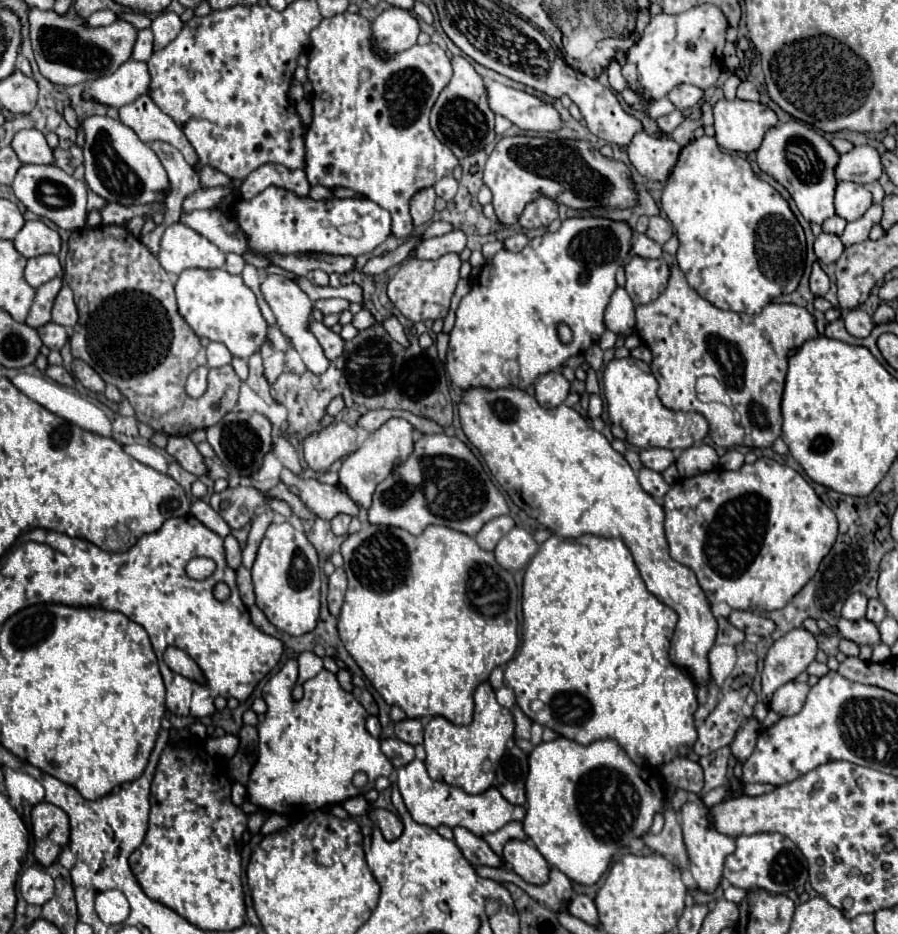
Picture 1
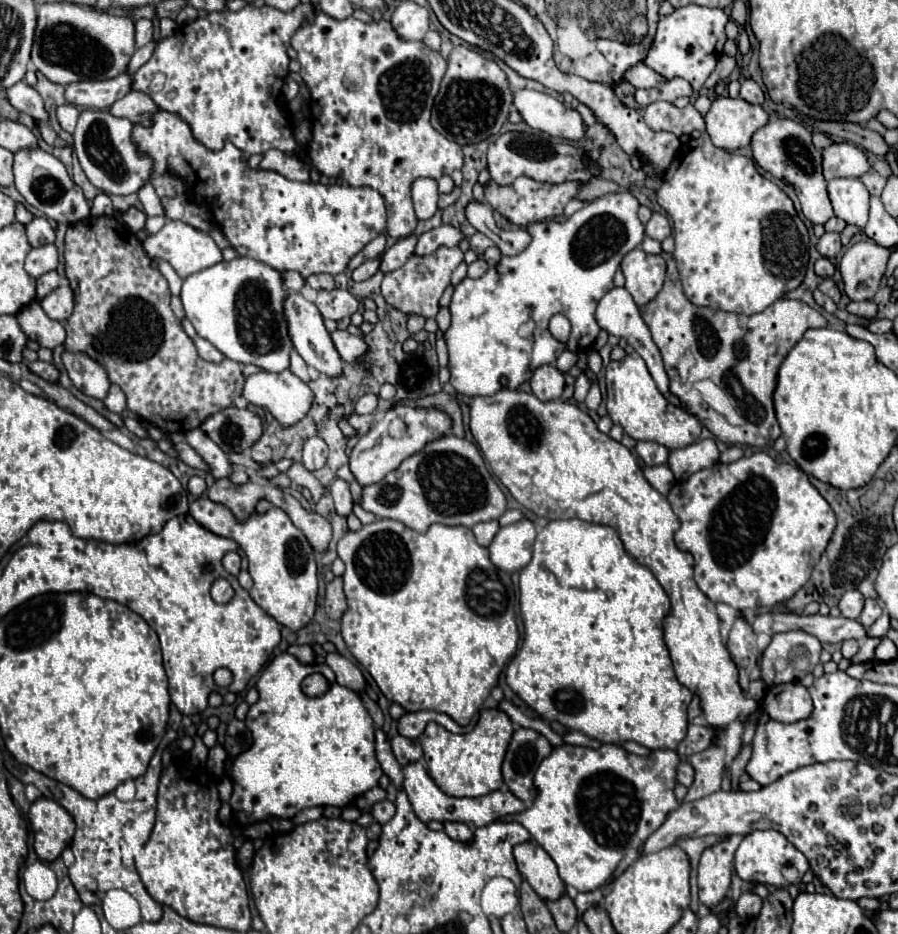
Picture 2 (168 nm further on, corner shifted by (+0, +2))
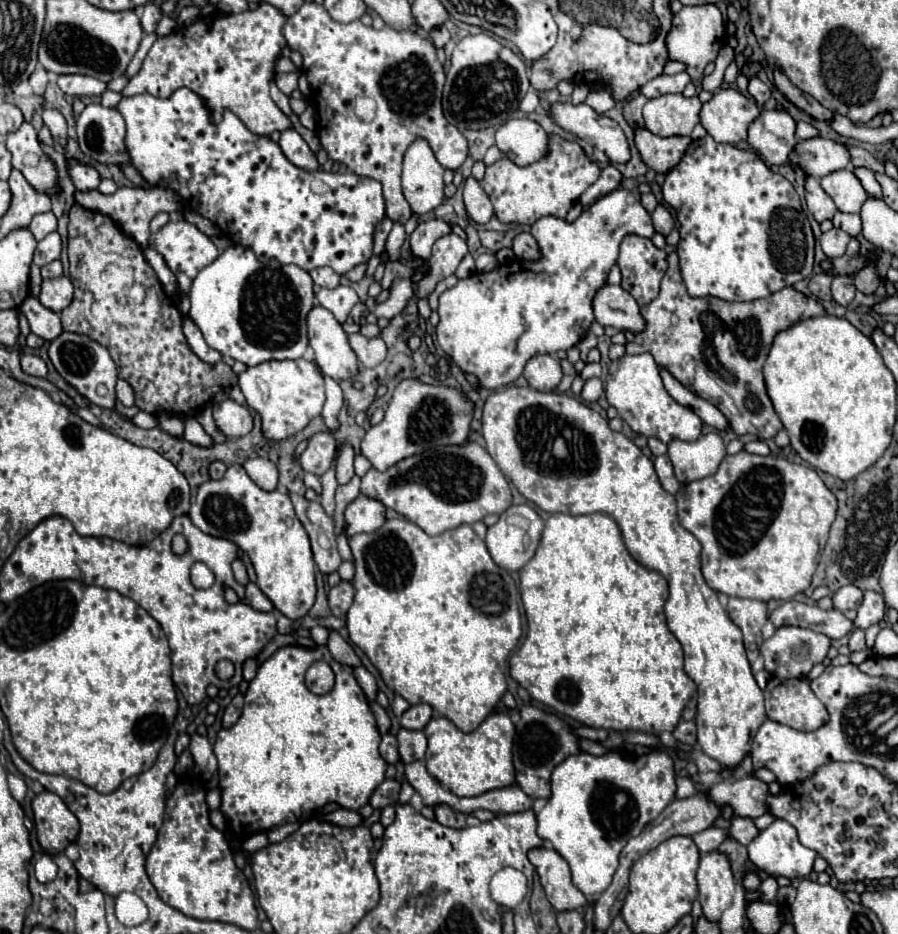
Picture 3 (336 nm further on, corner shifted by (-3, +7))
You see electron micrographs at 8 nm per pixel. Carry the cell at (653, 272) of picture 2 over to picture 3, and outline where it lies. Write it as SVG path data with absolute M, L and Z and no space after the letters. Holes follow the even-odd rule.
M626 236L620 246L618 266L622 270L622 288L644 306L658 296L668 262L666 252L656 248L648 238Z

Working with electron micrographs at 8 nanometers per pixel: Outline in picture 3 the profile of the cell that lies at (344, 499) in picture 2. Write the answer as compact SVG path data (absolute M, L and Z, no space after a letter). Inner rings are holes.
M346 446L340 452L338 460L336 460L336 478L338 478L338 484L348 484L352 480L352 476L354 476L352 462L354 462L354 450L350 446Z

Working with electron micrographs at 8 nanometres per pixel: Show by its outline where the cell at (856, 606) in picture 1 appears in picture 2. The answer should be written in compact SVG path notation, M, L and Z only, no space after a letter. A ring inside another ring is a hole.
M855 589L847 591L839 601L841 615L847 617L847 619L857 619L863 611L863 601L865 601L865 597L859 591L855 591Z

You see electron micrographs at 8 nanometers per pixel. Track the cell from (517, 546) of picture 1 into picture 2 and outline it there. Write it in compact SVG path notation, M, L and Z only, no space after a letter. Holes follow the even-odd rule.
M521 519L517 523L501 527L487 547L491 563L507 573L523 569L531 561L535 535L537 529L529 519Z

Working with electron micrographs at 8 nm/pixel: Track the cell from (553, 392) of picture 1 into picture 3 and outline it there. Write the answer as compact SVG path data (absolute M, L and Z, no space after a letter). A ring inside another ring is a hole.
M542 354L542 356L534 356L528 360L524 368L524 376L534 390L550 392L550 390L556 390L556 386L560 384L562 368L556 358Z

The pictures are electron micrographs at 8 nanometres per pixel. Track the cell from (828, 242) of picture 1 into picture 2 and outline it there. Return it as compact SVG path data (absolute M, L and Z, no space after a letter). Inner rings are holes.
M825 233L817 243L817 251L827 259L833 259L835 255L839 255L839 251L841 251L839 233Z

